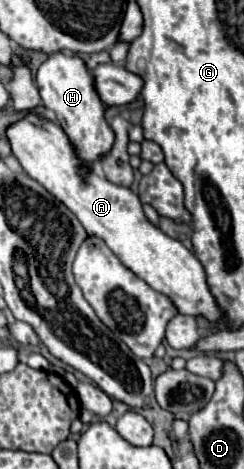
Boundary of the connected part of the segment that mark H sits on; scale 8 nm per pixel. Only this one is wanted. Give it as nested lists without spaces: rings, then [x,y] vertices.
[[[54,52],[44,60],[36,74],[36,84],[40,90],[42,104],[46,108],[52,108],[56,120],[64,128],[64,132],[70,136],[76,154],[86,162],[96,162],[102,154],[110,152],[114,142],[114,132],[104,120],[104,102],[100,100],[94,84],[92,70],[86,66],[86,62],[78,54],[68,52]]]

